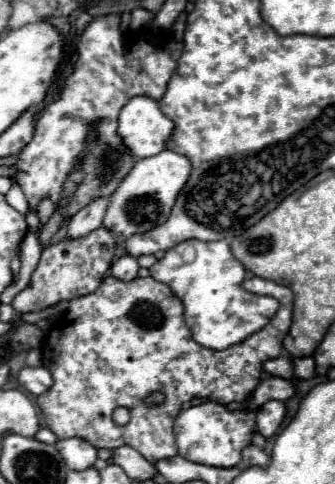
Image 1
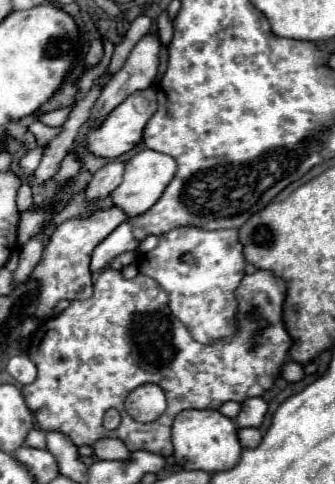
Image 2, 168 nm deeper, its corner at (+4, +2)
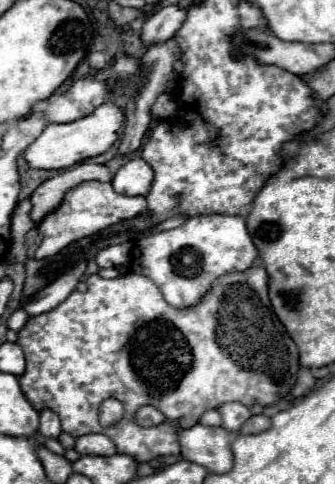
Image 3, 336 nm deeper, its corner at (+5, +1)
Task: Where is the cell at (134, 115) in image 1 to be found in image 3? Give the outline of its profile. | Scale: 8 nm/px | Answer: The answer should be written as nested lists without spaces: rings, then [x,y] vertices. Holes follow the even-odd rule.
[[[108,102],[100,108],[96,108],[92,114],[68,122],[68,124],[48,124],[44,128],[44,132],[26,146],[26,150],[22,152],[24,160],[28,162],[30,168],[34,170],[58,170],[58,168],[70,168],[82,160],[88,158],[96,158],[100,154],[104,154],[118,138],[118,130],[124,122],[124,114],[122,108]]]

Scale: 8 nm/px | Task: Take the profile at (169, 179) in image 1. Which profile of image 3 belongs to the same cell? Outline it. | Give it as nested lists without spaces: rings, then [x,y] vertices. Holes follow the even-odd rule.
[[[134,158],[118,168],[118,172],[112,178],[112,186],[118,194],[146,196],[150,192],[152,180],[154,180],[152,168],[142,158]]]

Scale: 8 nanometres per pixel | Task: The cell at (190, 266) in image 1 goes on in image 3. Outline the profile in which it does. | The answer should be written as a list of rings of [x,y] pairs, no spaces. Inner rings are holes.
[[[202,214],[188,218],[182,226],[162,230],[140,238],[132,250],[132,270],[152,278],[162,290],[166,302],[176,308],[194,306],[210,288],[210,284],[228,272],[240,272],[254,264],[258,250],[246,230],[244,216]]]

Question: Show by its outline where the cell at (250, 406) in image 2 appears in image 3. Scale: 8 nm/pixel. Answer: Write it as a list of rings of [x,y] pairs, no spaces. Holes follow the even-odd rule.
[[[226,402],[226,404],[218,406],[216,410],[222,416],[222,428],[226,428],[228,432],[238,432],[242,428],[242,424],[250,418],[250,410],[238,402]]]

